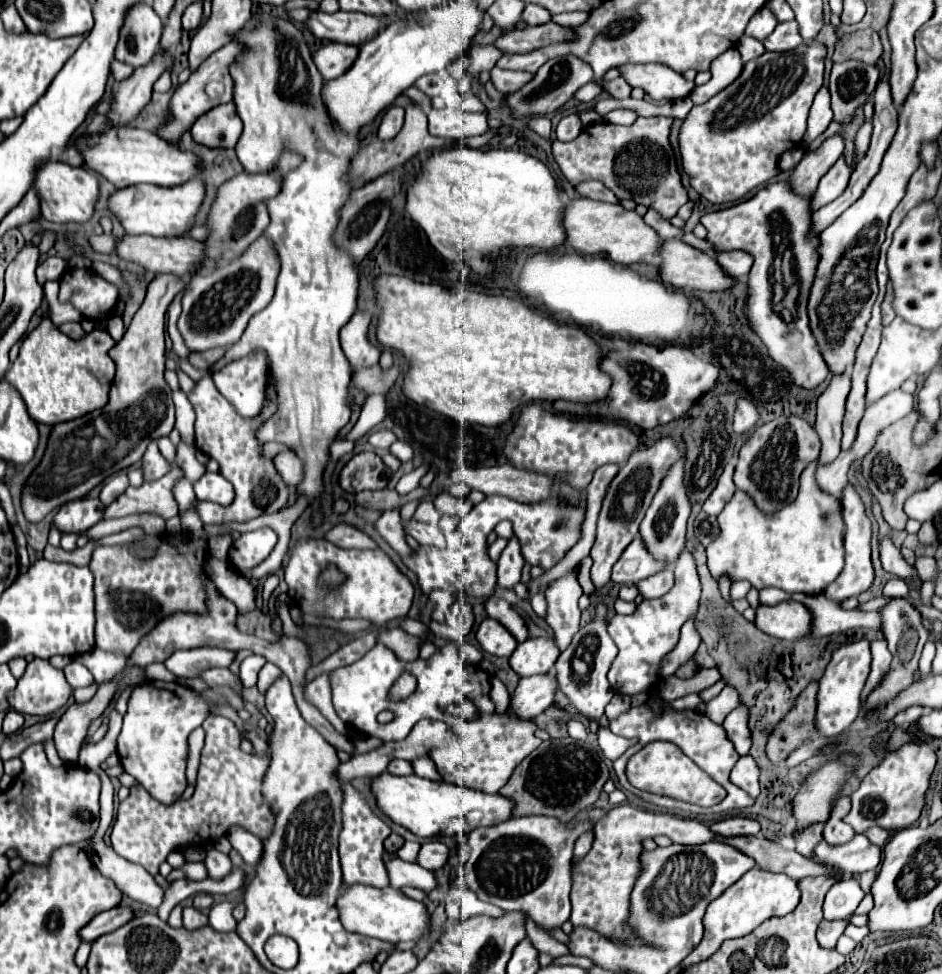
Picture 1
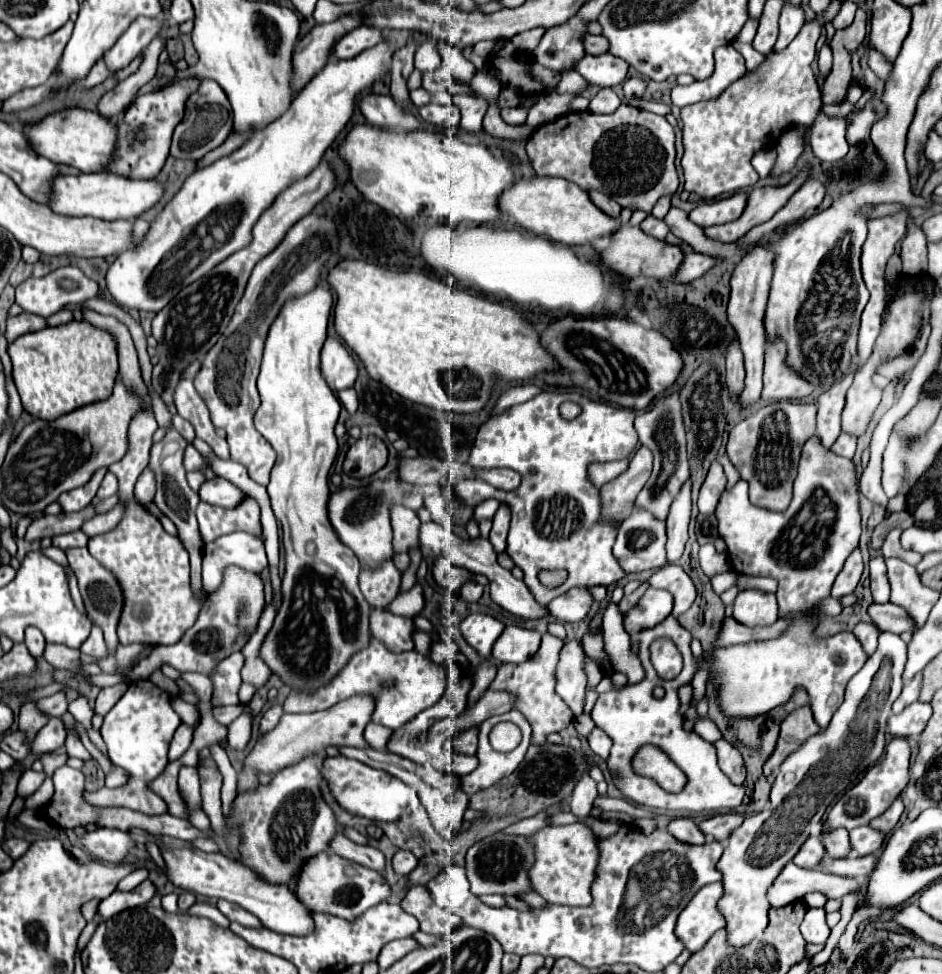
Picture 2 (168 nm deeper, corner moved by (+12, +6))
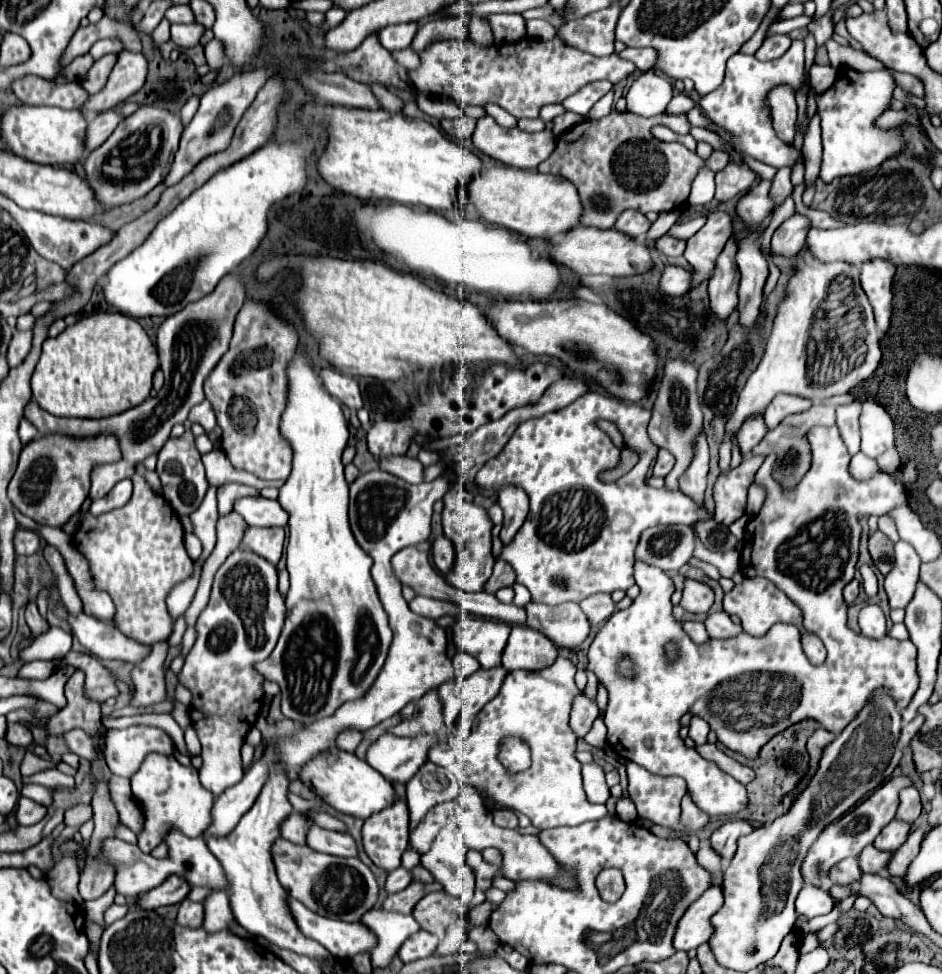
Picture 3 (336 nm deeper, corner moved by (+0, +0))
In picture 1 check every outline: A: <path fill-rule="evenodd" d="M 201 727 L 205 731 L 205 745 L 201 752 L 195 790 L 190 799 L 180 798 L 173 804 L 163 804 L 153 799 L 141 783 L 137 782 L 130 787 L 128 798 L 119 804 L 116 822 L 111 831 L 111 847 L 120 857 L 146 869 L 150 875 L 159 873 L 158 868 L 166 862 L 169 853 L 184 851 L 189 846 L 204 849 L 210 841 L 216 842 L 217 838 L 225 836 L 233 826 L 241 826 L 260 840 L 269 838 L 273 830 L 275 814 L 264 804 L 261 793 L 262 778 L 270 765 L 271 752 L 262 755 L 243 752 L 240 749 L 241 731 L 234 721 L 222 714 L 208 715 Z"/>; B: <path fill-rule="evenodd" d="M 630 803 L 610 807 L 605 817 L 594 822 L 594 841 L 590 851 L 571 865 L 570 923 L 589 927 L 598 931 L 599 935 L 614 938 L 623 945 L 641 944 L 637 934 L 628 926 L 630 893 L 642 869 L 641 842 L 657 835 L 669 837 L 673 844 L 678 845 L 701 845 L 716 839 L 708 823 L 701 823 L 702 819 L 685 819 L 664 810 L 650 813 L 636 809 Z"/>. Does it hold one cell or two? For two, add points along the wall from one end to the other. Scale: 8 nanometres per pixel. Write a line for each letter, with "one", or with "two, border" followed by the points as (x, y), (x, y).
A: one
B: one

